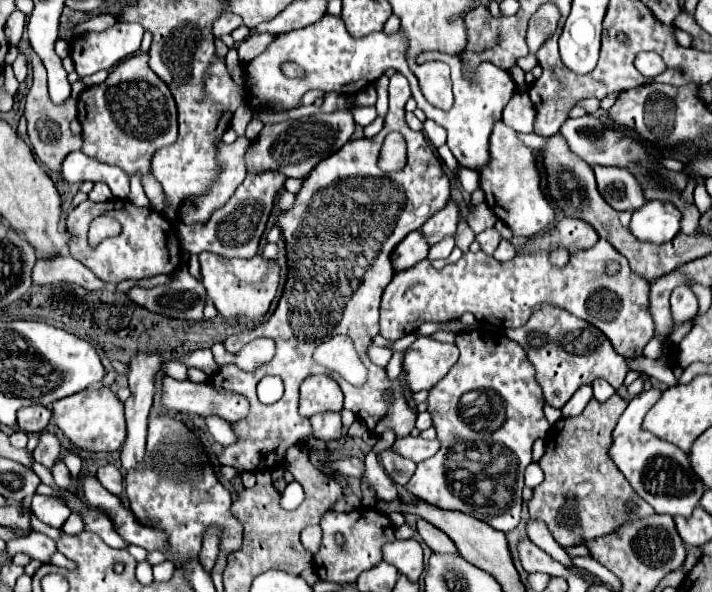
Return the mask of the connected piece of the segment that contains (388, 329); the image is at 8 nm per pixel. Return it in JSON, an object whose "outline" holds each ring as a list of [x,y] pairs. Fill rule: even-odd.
{"outline":[[[599,239],[591,249],[583,249],[583,251],[579,249],[571,253],[565,267],[553,265],[549,261],[549,253],[525,253],[521,249],[517,251],[517,255],[511,261],[505,261],[505,263],[497,261],[495,257],[485,255],[483,251],[477,251],[477,253],[467,251],[463,253],[463,257],[457,263],[449,263],[443,269],[435,269],[429,263],[429,259],[423,259],[417,265],[413,265],[411,269],[397,271],[391,283],[385,287],[383,299],[381,299],[379,325],[381,325],[381,335],[385,339],[397,341],[407,333],[417,331],[419,325],[423,323],[443,323],[443,321],[461,317],[465,311],[471,311],[481,323],[489,323],[499,329],[515,329],[515,327],[523,327],[529,321],[537,305],[563,307],[571,315],[595,325],[601,333],[605,333],[613,349],[623,357],[641,357],[643,347],[653,337],[653,319],[651,319],[651,313],[647,315],[649,283],[635,273],[631,279],[631,269],[629,269],[627,259],[619,255],[619,251],[609,241],[603,241],[603,239]],[[609,261],[619,263],[619,271],[615,275],[607,275],[605,271]]]}

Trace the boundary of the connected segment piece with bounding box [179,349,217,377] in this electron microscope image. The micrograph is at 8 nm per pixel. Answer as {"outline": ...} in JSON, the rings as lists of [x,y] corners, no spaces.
{"outline":[[[197,349],[193,351],[191,355],[183,355],[179,357],[179,361],[185,365],[185,367],[197,367],[201,371],[205,371],[209,377],[217,371],[217,363],[211,355],[211,349]]]}

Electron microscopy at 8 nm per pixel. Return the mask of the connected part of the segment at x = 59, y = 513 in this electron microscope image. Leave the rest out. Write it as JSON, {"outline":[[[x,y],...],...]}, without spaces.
{"outline":[[[33,495],[31,511],[39,521],[43,521],[55,529],[61,529],[61,525],[71,515],[71,509],[67,507],[67,503],[63,499],[47,497],[47,495]]]}

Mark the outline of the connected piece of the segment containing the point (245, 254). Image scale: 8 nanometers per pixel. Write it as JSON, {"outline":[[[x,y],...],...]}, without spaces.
{"outline":[[[263,171],[263,173],[247,173],[245,181],[237,187],[235,195],[219,209],[217,215],[209,219],[207,225],[177,225],[177,237],[187,253],[209,251],[221,257],[241,257],[251,259],[257,255],[261,235],[265,231],[267,219],[271,215],[275,197],[283,191],[287,177],[279,171]]]}

